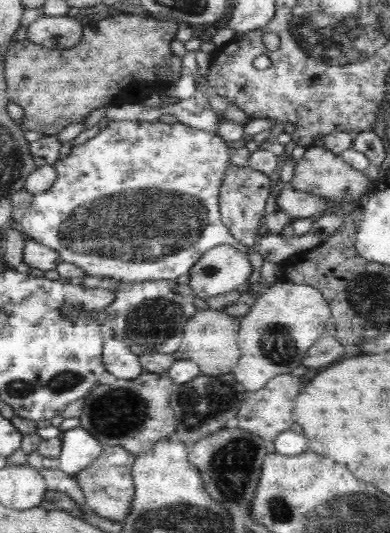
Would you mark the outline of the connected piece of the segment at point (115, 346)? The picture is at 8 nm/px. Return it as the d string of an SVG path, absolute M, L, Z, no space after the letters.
M110 335L103 341L102 359L107 371L117 379L136 379L143 373L136 355L123 341Z

